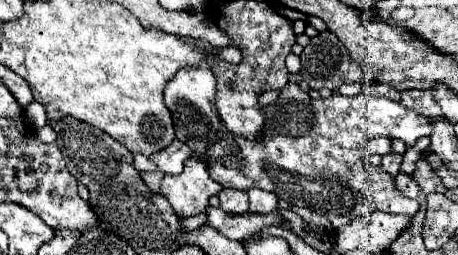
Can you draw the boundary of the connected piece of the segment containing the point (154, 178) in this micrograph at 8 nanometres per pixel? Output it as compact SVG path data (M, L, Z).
M141 172L141 178L147 186L151 186L151 192L157 192L159 182L163 180L163 172Z

